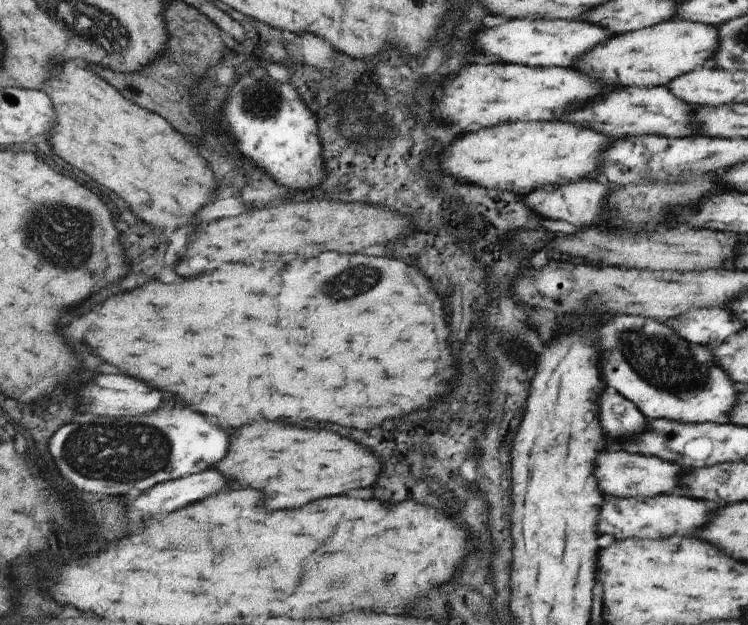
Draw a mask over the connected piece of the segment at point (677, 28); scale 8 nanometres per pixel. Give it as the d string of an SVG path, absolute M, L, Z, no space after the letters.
M669 20L651 28L619 34L611 38L611 42L603 42L603 46L595 46L595 50L591 50L591 54L575 68L617 86L665 86L671 78L689 72L693 66L713 64L711 56L717 52L717 44L719 32L716 26Z

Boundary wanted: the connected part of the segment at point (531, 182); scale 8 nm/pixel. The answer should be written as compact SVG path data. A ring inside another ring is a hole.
M505 122L487 130L457 138L443 154L441 166L447 174L497 190L523 190L529 194L541 184L567 184L571 180L595 178L601 168L601 152L613 142L591 128L565 122Z

